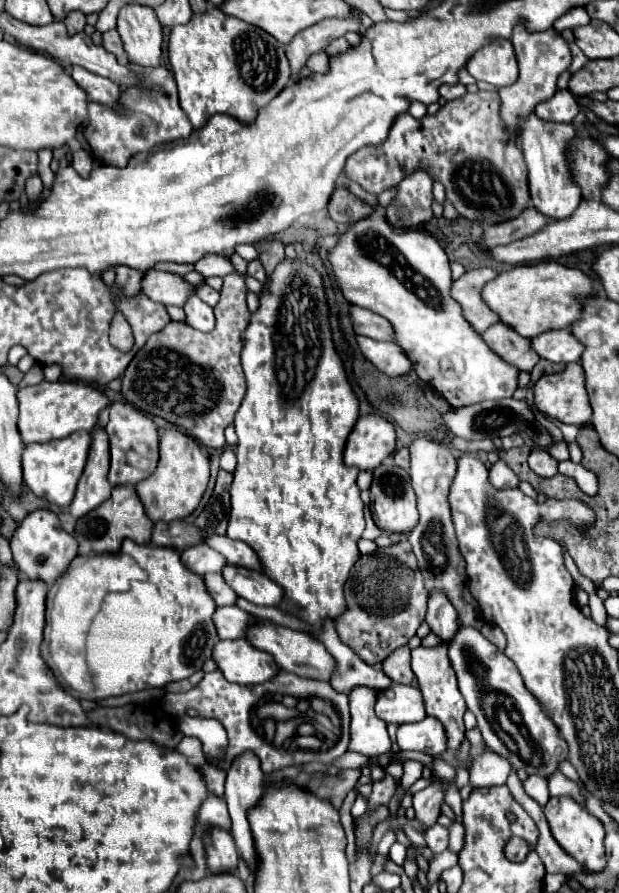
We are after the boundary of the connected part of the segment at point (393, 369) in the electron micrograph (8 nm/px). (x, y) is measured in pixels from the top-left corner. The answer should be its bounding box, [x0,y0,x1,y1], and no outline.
[357,337,411,377]

